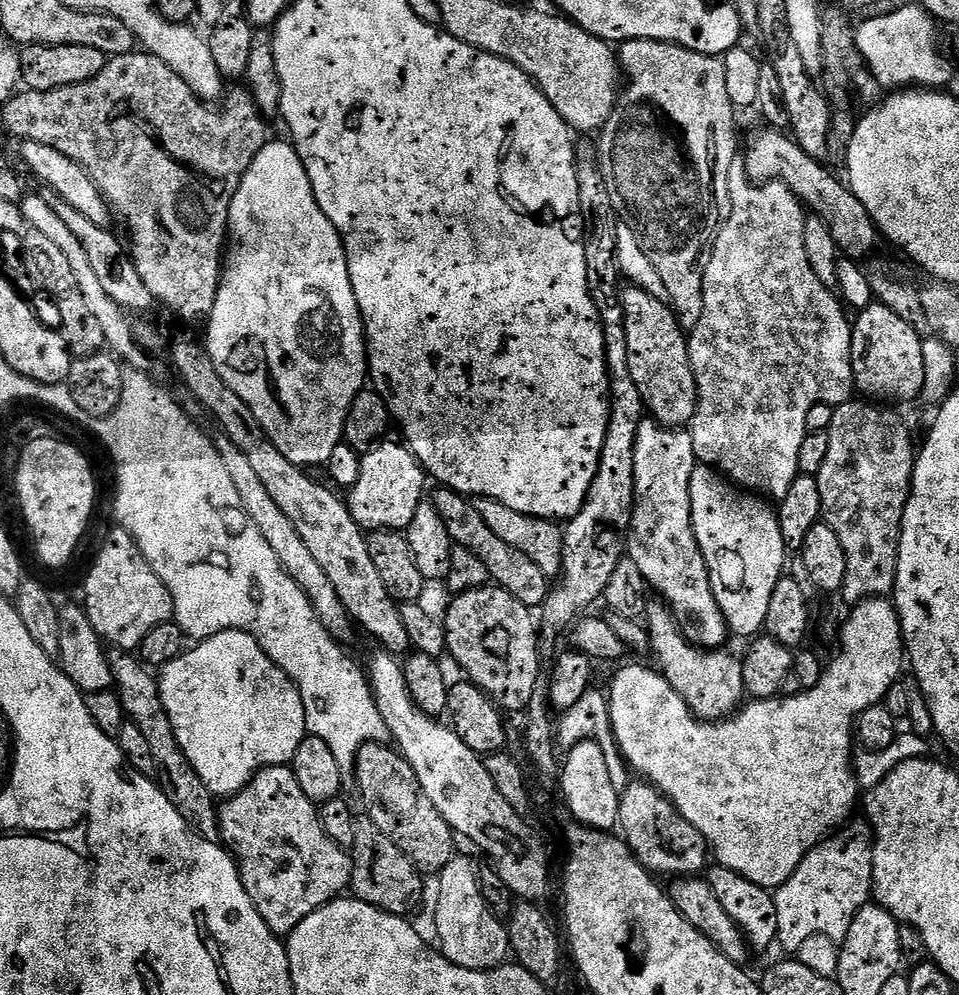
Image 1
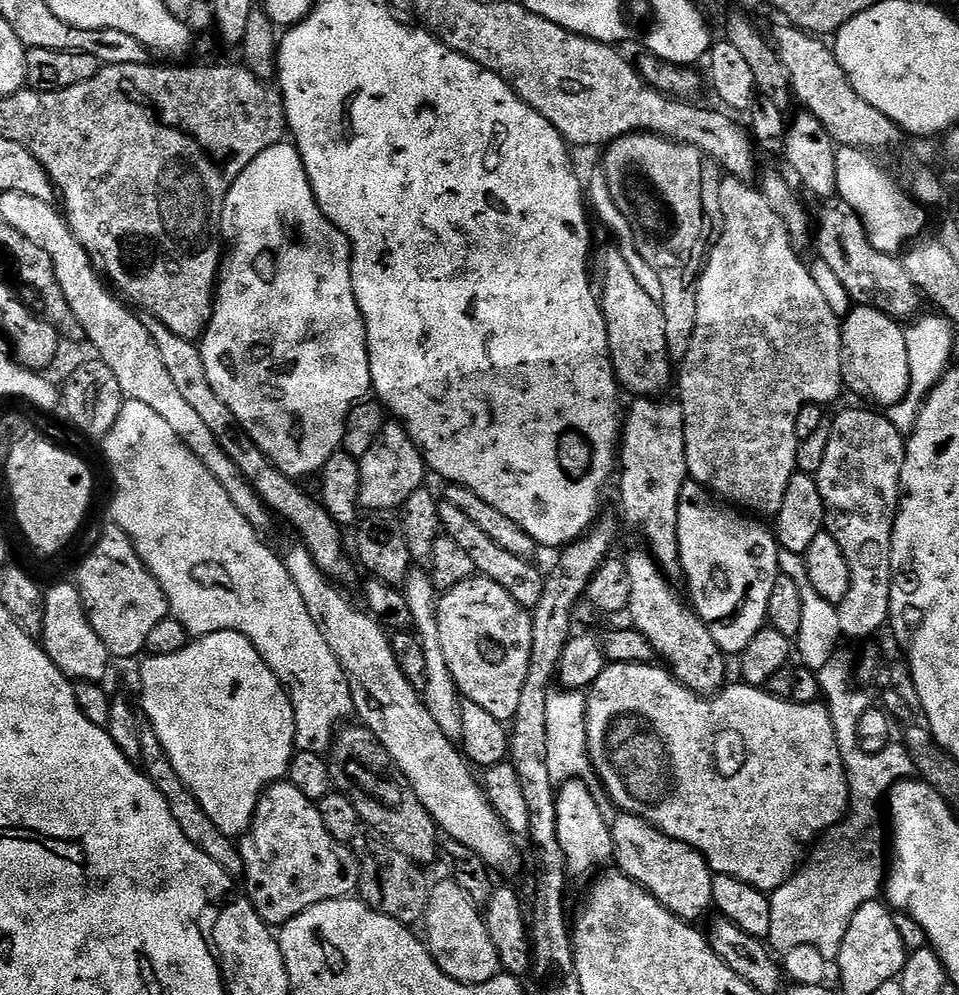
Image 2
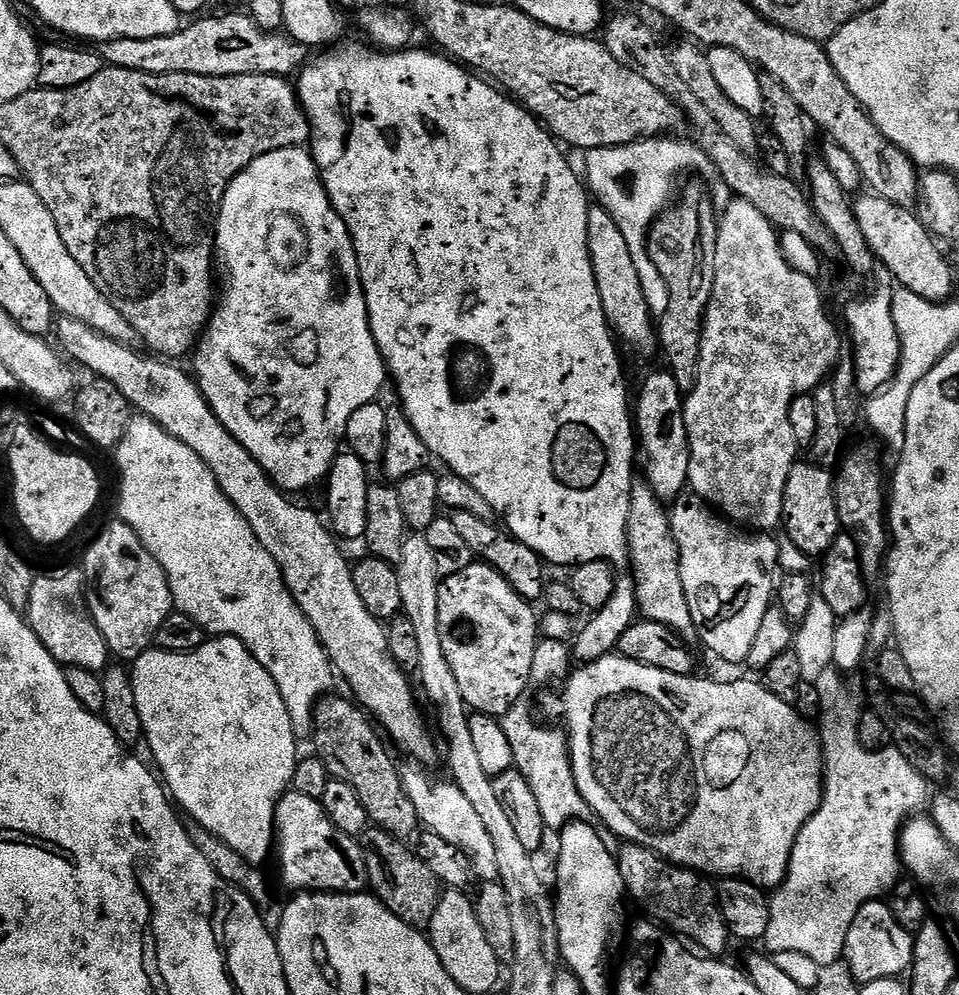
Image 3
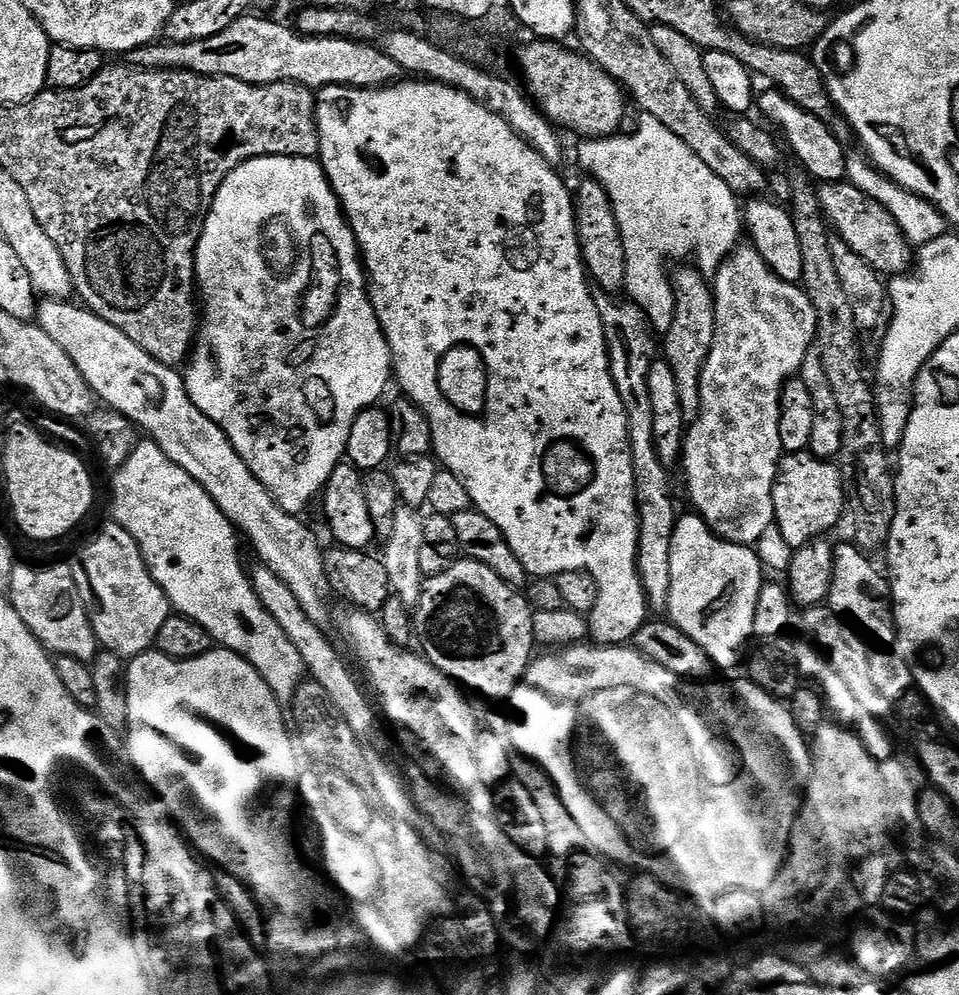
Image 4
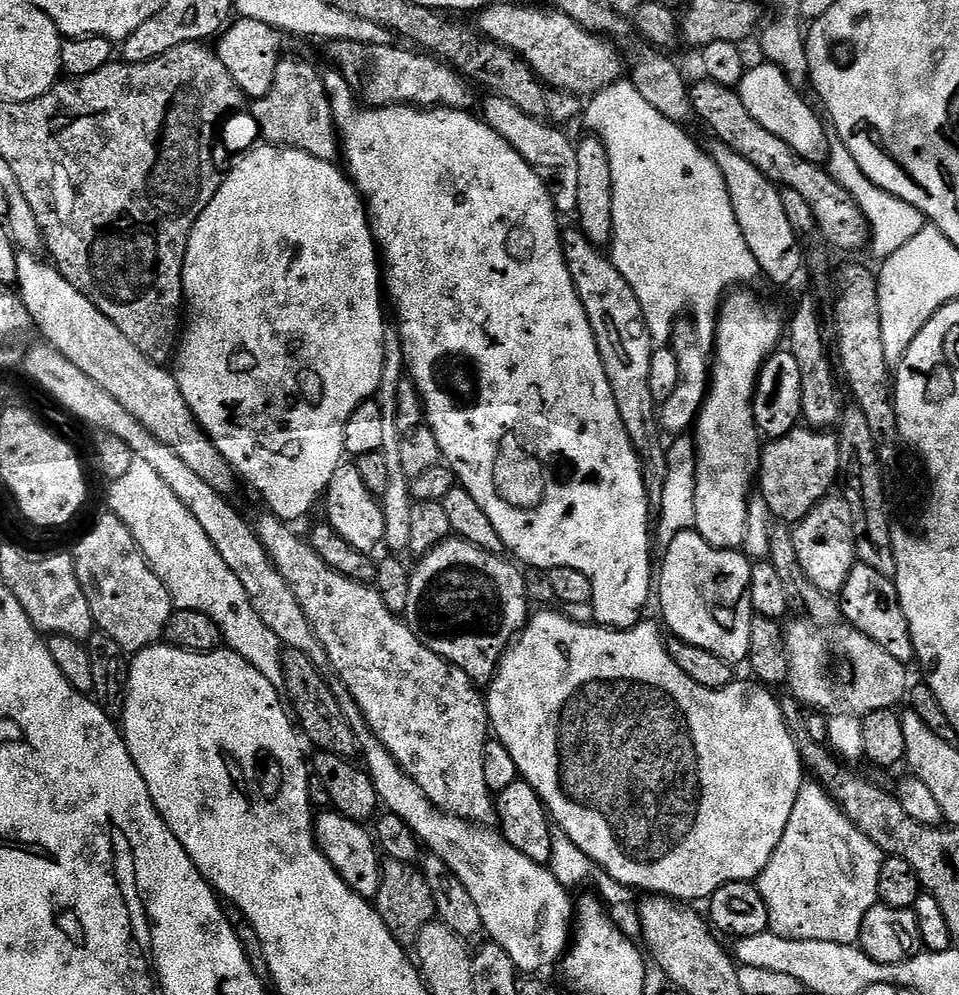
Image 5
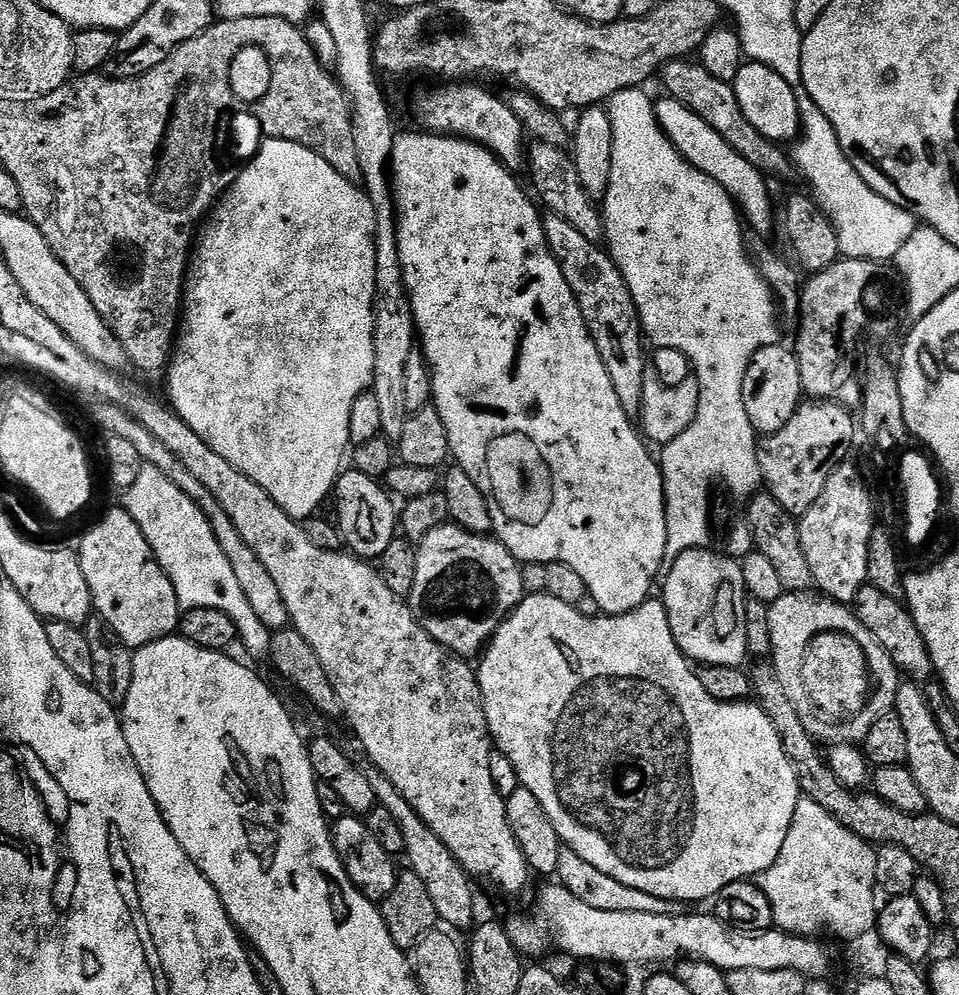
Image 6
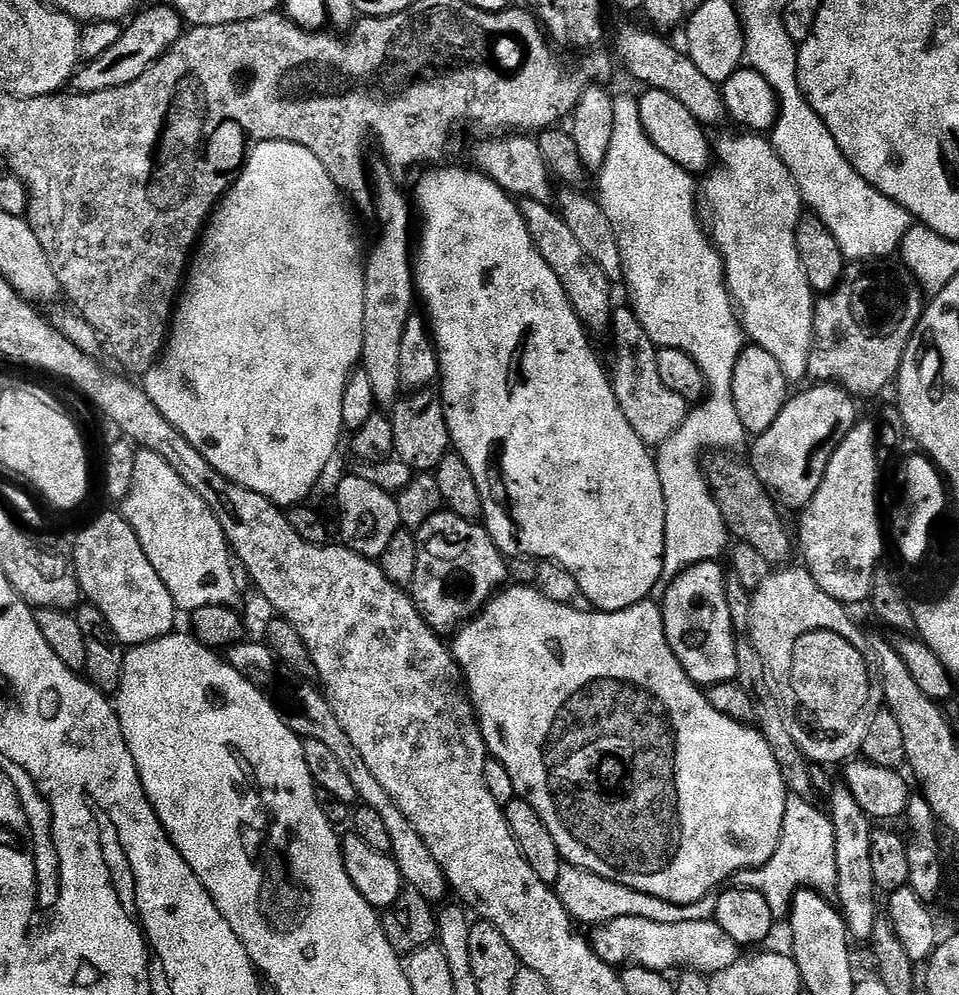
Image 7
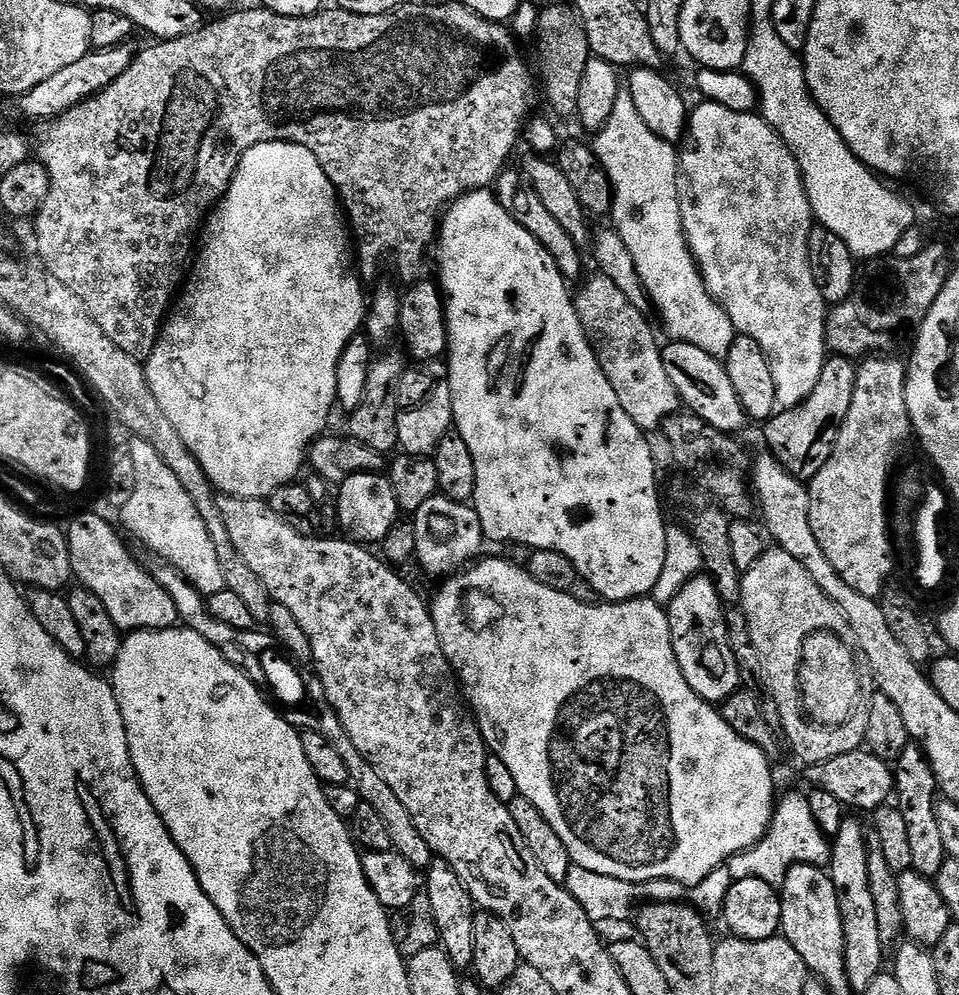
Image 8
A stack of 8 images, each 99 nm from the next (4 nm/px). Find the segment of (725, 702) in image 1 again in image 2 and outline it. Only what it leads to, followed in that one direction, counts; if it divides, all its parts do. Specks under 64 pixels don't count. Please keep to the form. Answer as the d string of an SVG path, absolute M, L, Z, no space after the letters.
M640 548L623 557L630 578L627 615L632 616L631 627L644 635L655 649L657 657L682 686L699 696L709 697L719 692L729 679L728 664L724 661L727 660L726 653L718 646L718 642L714 642L714 634L710 634L708 625L701 622L700 615L689 607L685 597L680 597L672 589L673 581L664 575L651 552Z

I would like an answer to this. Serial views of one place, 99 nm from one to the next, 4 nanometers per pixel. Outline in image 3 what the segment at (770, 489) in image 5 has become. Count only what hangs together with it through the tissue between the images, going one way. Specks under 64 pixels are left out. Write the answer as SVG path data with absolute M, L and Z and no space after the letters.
M815 462L793 464L784 491L783 531L809 558L823 557L837 536L841 535L839 506L836 504L836 482L833 473Z

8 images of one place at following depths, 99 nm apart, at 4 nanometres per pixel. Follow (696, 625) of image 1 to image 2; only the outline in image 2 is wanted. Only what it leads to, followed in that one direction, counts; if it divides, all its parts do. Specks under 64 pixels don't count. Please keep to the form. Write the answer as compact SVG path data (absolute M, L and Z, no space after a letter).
M641 396L633 399L629 408L627 405L626 415L622 420L622 443L618 449L618 484L620 480L620 508L624 511L625 522L644 535L643 543L664 571L664 575L676 578L682 572L678 546L678 498L682 494L682 486L690 477L686 462L684 411L679 402L672 401L671 404L664 399L668 398Z

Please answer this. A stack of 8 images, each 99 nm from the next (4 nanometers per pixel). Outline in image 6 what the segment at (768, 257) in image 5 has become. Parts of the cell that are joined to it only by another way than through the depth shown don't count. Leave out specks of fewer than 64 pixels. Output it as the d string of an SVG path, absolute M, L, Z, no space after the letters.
M671 98L663 99L655 101L654 104L656 122L664 131L664 135L671 140L673 146L680 151L680 155L707 176L716 177L717 182L727 190L729 196L738 205L745 221L748 219L760 232L770 231L772 228L772 196L768 193L766 182L768 180L765 173L751 165L738 150L728 144L726 138L718 130L712 129L698 113L686 107L683 102Z

